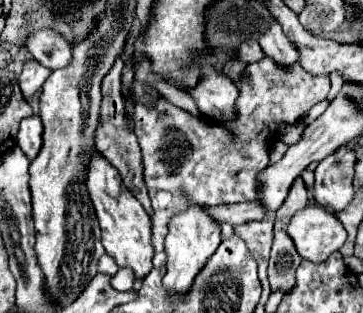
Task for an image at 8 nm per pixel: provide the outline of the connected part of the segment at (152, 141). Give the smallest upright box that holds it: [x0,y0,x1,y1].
[134,58,330,252]

